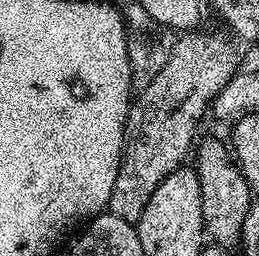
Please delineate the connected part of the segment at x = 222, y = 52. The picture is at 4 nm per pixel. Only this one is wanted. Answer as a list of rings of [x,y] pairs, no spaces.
[[[197,29],[179,36],[176,44],[171,44],[168,60],[160,64],[160,72],[150,81],[150,85],[139,88],[128,109],[124,126],[124,152],[120,154],[118,177],[114,181],[114,193],[110,193],[107,210],[113,215],[122,217],[135,224],[142,217],[142,209],[146,209],[146,201],[150,201],[154,189],[174,173],[174,169],[185,166],[188,150],[192,147],[192,138],[196,135],[196,126],[200,123],[204,111],[209,110],[216,94],[237,74],[236,51],[228,47],[224,39],[216,35],[207,35],[204,29]]]

